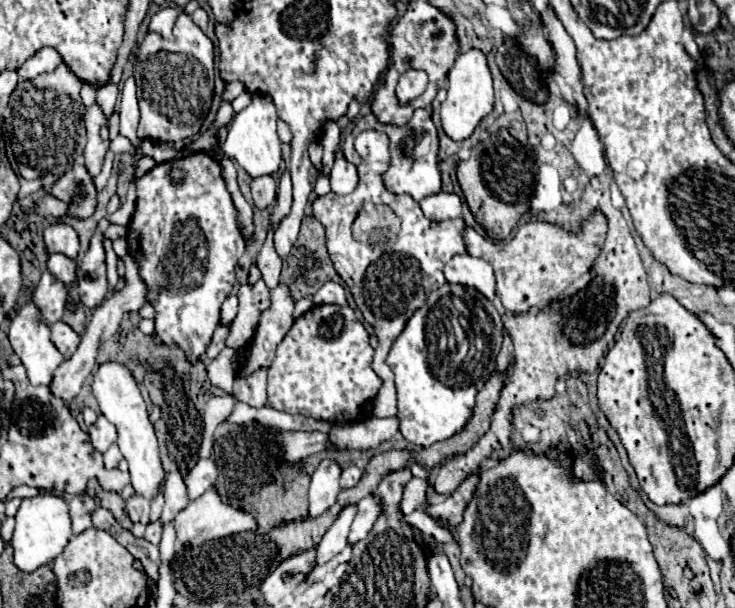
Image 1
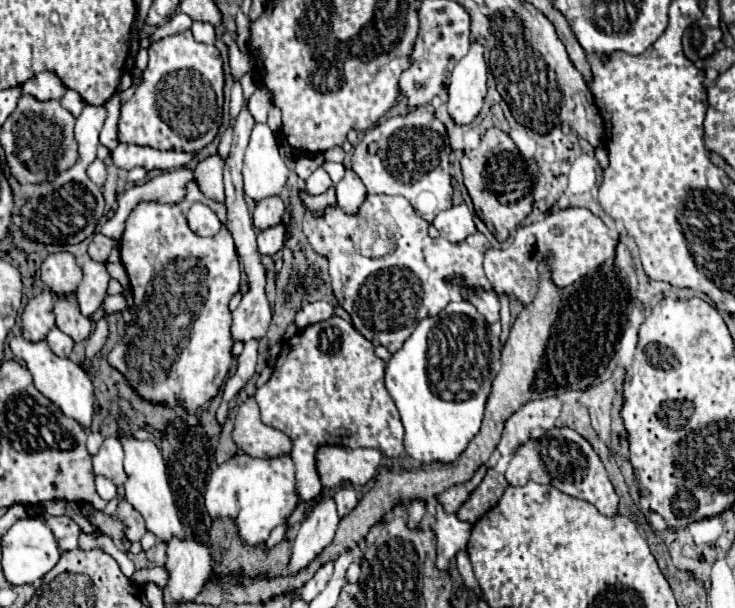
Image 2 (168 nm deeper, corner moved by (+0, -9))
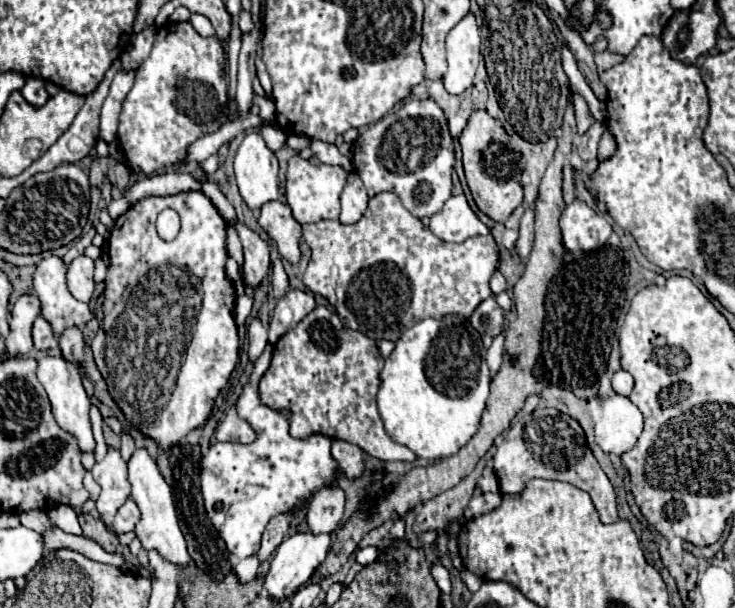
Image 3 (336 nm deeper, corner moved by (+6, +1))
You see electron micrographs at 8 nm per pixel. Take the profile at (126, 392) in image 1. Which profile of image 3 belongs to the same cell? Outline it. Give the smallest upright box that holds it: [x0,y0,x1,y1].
[128,447,188,567]

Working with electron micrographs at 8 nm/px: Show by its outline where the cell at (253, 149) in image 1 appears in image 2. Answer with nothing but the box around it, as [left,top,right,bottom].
[242,123,288,201]

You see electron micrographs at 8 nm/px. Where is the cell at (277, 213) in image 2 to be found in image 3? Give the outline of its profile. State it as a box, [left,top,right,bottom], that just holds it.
[258,201,302,263]

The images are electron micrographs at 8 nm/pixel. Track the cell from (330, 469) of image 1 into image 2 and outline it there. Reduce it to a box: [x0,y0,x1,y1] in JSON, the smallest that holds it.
[286,497,340,575]

